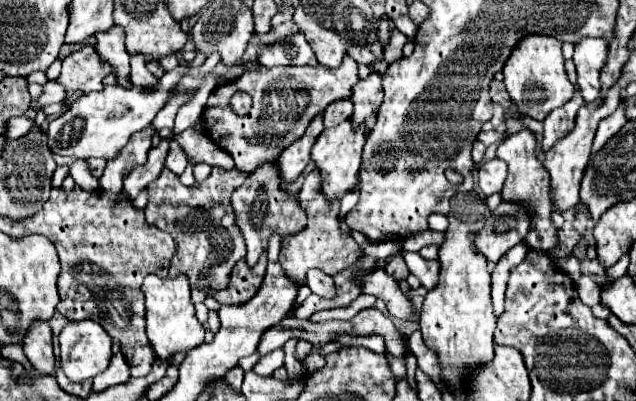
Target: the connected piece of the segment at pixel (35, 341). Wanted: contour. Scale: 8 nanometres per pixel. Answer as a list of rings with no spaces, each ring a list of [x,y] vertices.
[[[37,320],[29,326],[25,340],[23,340],[23,350],[31,366],[39,374],[53,374],[55,372],[55,356],[53,356],[53,346],[51,346],[51,328],[47,322]]]

